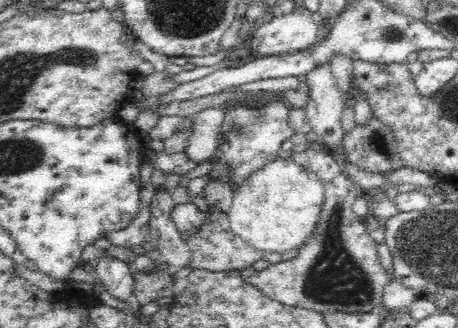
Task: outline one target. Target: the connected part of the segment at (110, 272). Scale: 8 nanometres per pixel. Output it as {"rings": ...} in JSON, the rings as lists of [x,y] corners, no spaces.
{"rings":[[[98,257],[95,264],[95,277],[103,284],[103,289],[121,301],[134,299],[134,272],[120,259],[114,257]]]}

